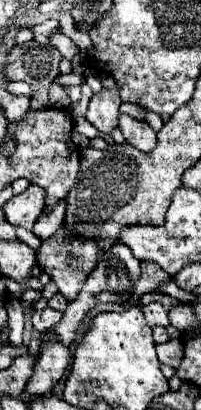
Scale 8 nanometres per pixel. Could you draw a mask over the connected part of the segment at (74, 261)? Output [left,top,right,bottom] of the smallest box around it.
[38,227,98,303]

